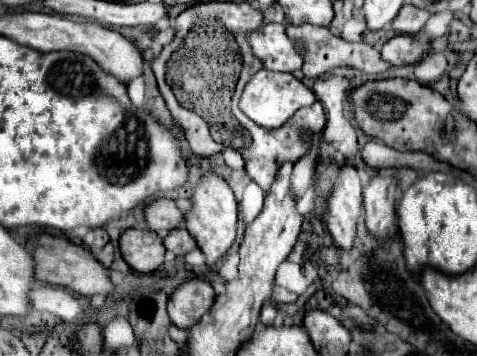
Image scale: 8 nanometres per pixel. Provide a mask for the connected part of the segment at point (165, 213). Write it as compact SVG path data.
M156 199L144 209L144 213L148 229L156 231L158 235L166 235L168 231L184 223L184 213L176 207L172 199Z

